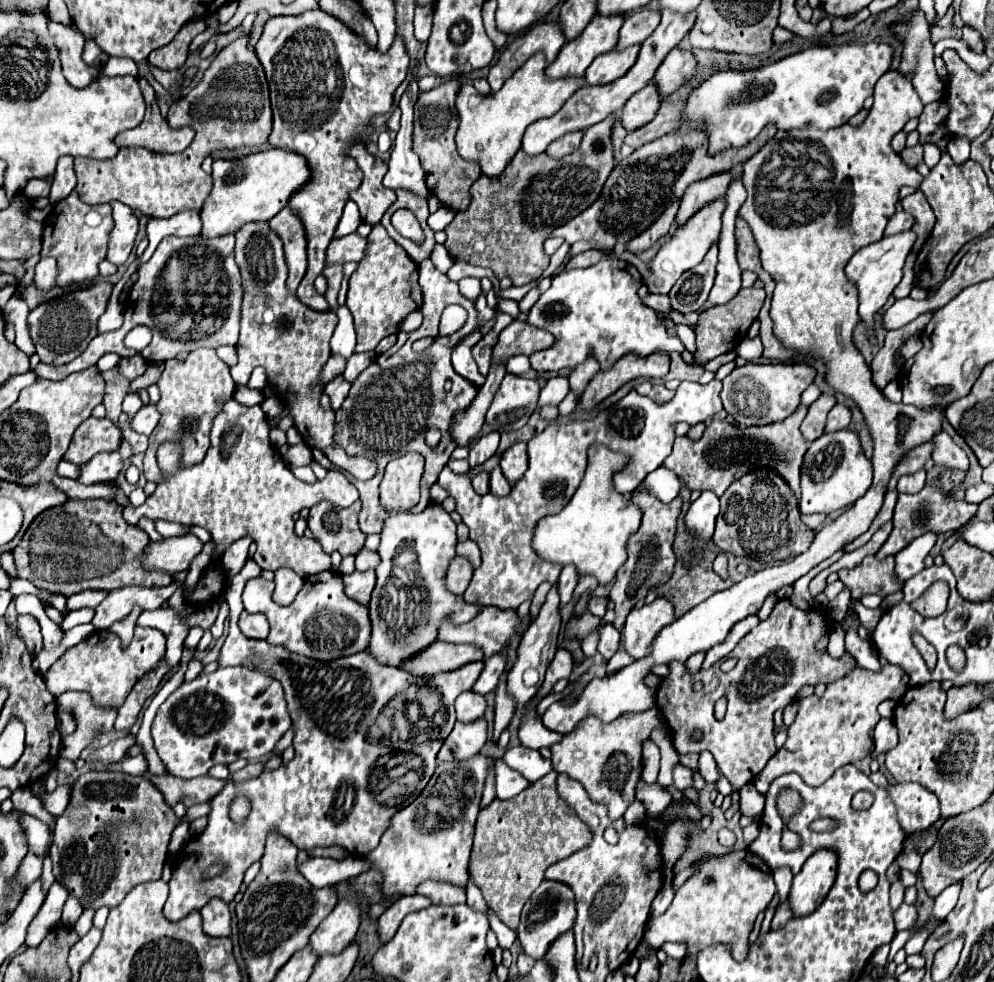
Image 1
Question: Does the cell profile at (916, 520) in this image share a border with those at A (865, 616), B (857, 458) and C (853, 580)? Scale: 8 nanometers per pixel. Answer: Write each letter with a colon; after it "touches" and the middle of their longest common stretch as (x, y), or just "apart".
A: apart
B: apart
C: touches (883, 558)

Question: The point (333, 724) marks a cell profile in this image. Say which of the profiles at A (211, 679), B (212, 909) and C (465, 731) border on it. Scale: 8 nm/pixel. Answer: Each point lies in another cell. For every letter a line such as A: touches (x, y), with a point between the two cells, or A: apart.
A: touches (283, 693)
B: touches (212, 897)
C: touches (437, 754)

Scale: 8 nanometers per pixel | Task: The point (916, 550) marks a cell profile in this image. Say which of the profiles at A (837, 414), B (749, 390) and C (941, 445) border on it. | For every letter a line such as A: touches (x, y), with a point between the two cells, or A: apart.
A: apart
B: apart
C: apart

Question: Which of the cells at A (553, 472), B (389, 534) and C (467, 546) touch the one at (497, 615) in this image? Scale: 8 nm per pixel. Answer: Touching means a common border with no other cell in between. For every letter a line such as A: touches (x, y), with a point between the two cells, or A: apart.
A: touches (498, 607)
B: touches (455, 623)
C: apart

